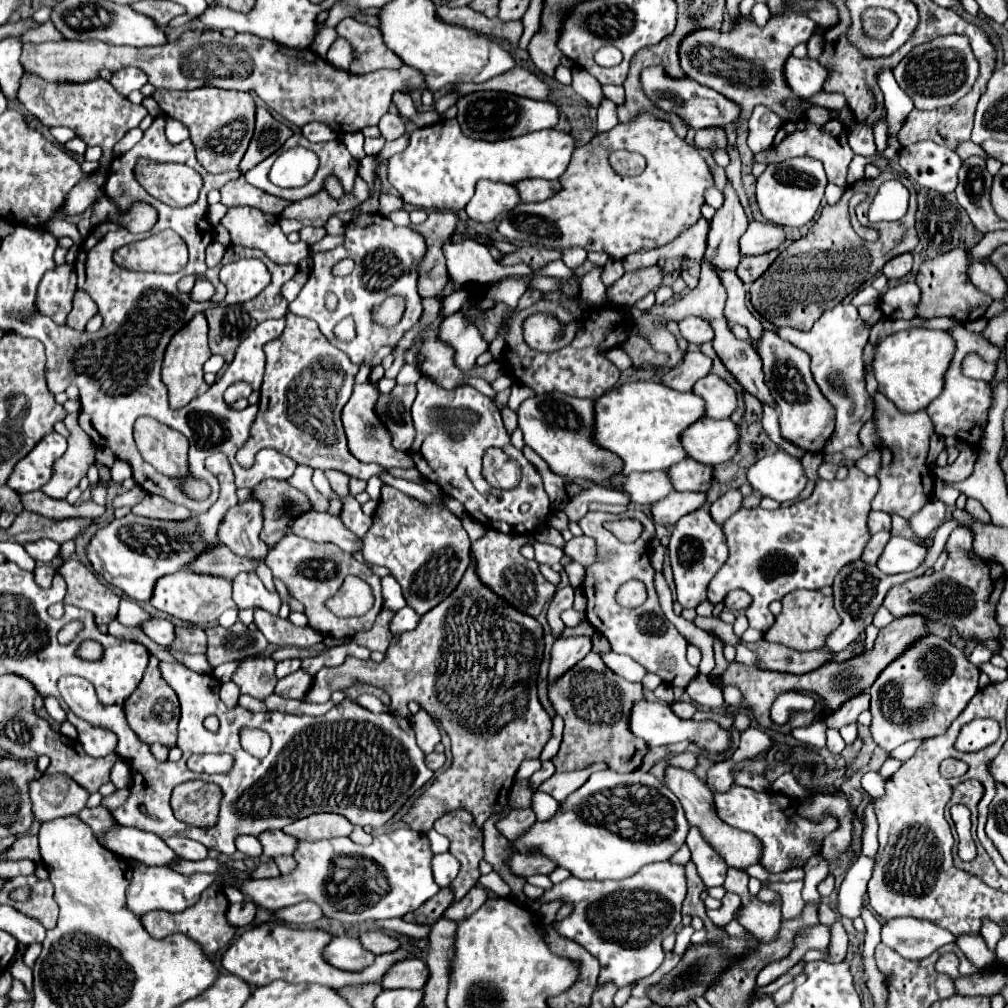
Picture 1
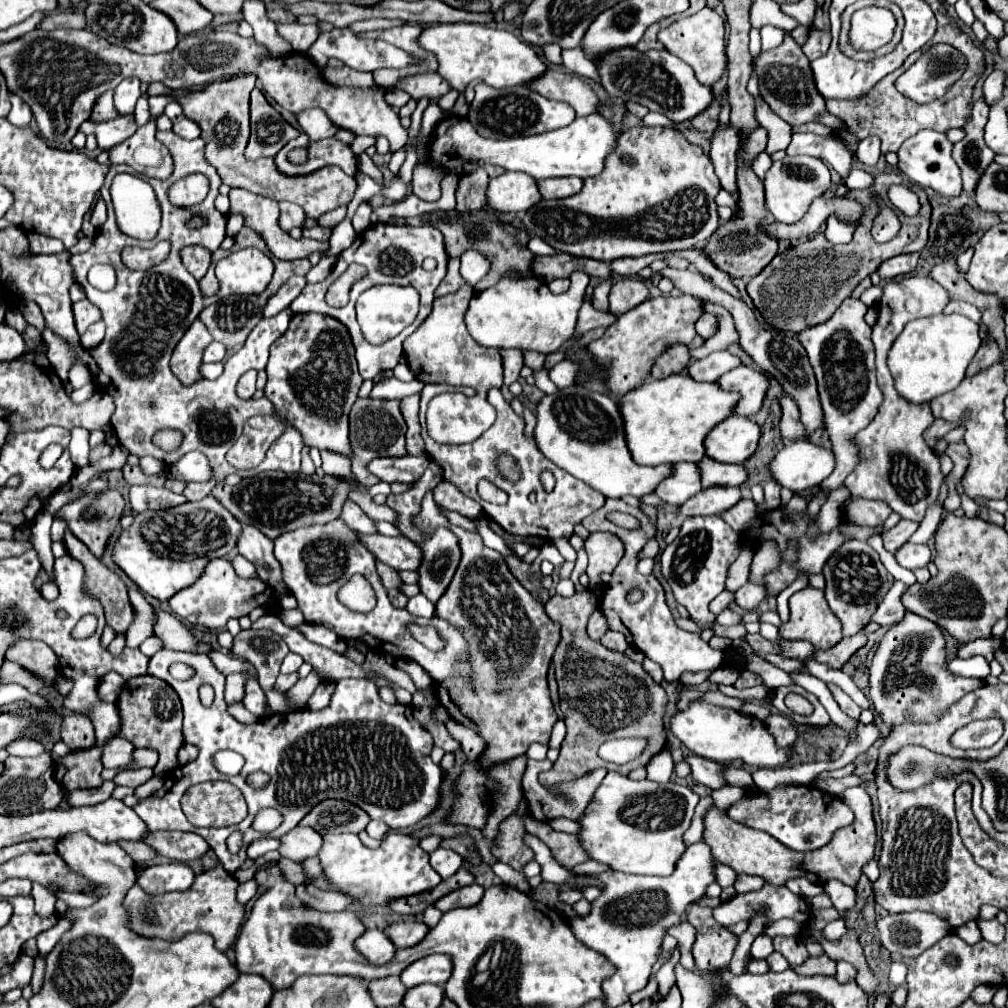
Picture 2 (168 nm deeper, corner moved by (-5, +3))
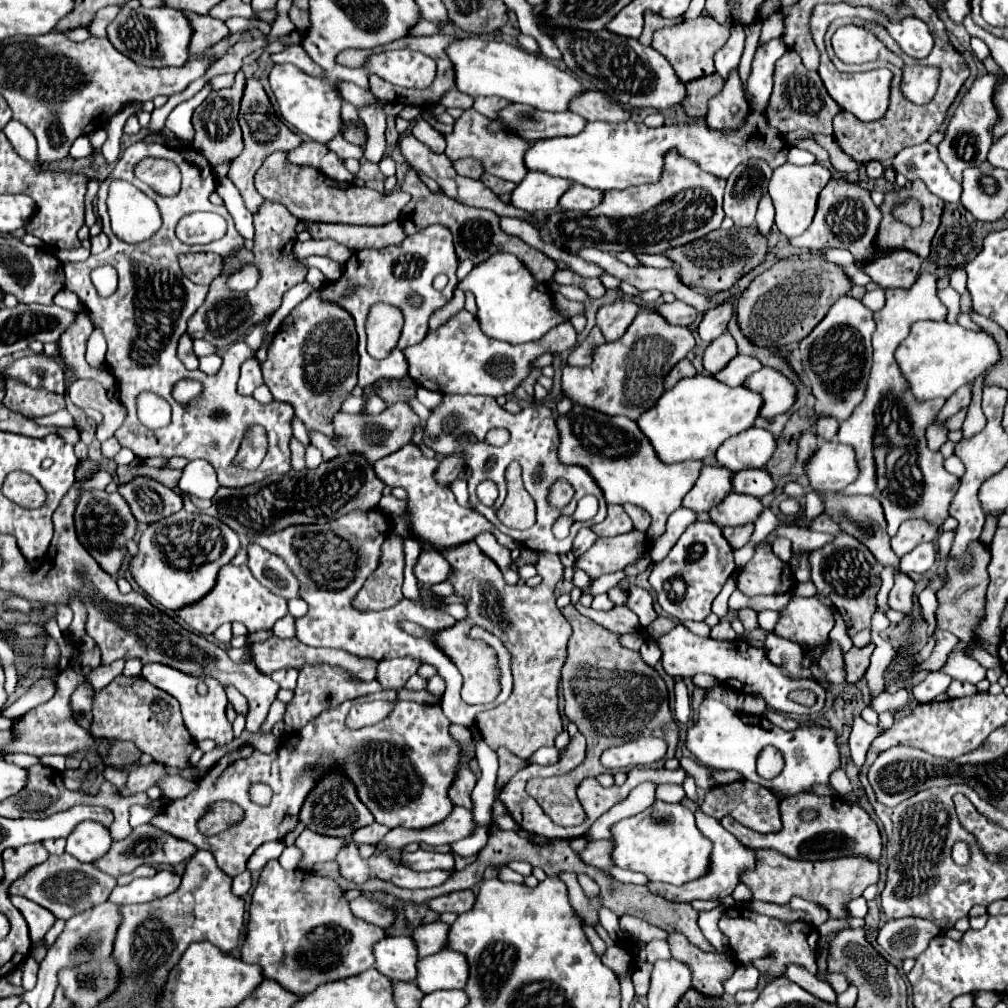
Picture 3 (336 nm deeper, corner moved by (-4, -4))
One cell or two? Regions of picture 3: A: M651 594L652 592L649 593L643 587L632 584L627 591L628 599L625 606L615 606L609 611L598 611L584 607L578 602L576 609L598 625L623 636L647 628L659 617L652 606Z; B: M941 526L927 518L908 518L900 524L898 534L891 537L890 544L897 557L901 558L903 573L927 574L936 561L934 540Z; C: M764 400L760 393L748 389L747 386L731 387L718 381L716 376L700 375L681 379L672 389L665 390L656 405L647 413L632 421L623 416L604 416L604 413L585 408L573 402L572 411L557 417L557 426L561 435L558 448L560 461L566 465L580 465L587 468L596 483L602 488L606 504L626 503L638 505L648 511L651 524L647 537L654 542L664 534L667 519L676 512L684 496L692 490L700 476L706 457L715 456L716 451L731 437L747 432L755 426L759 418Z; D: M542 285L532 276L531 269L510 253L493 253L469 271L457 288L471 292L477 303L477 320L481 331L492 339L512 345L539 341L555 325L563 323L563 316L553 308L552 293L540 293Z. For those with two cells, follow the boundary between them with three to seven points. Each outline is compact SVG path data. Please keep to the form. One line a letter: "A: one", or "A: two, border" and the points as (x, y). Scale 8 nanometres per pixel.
A: two, border (625, 606), (638, 617), (642, 628)
B: two, border (932, 542), (920, 542), (901, 558)
C: two, border (637, 421), (639, 428), (662, 461), (673, 463), (686, 459), (702, 460)
D: one

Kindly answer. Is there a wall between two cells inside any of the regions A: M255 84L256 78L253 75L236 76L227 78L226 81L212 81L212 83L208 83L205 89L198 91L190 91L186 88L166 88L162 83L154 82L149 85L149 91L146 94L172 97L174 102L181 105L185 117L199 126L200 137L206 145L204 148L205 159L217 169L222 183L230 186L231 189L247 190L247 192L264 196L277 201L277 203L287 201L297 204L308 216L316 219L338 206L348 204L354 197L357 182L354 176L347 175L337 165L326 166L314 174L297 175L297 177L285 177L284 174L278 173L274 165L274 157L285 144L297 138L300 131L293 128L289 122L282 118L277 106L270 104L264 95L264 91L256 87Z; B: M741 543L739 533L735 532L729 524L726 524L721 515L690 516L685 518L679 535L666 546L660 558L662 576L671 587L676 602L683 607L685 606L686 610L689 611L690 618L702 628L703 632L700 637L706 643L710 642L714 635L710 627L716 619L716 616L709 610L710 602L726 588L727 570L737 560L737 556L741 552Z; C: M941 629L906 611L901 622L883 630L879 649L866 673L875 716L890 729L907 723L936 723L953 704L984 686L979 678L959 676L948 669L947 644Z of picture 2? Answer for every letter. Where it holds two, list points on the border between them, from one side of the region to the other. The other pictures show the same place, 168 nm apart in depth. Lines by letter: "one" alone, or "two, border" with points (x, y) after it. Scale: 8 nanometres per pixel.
A: two, border (255, 86), (249, 94), (249, 136), (243, 152), (252, 160), (273, 157)
B: one
C: one

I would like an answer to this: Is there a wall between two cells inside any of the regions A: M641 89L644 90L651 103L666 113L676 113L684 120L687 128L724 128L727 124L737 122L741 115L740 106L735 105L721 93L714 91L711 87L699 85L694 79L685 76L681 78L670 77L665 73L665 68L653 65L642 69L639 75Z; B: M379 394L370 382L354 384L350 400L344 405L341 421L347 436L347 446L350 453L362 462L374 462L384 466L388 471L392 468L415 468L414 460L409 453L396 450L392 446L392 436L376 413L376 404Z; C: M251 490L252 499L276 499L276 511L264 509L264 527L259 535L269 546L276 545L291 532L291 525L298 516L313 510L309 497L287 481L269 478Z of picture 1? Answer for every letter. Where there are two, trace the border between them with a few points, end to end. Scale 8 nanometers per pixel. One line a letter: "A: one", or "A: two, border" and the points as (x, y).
A: one
B: one
C: one

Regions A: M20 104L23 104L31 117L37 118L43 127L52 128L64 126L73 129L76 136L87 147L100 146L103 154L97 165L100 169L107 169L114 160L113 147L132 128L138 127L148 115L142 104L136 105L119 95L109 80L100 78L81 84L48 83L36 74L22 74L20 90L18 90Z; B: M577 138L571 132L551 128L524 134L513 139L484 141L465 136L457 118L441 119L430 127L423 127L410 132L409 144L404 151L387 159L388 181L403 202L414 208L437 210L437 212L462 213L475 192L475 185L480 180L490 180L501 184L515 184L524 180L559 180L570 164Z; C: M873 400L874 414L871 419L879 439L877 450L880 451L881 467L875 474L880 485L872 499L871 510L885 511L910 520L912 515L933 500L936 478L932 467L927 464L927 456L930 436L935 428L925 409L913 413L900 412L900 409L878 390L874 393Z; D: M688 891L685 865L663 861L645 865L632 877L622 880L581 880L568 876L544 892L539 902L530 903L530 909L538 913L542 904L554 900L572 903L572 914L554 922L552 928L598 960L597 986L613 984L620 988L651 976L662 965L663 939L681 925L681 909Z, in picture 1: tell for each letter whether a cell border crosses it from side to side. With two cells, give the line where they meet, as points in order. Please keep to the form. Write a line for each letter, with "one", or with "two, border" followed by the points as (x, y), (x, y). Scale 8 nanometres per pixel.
A: one
B: one
C: one
D: one

